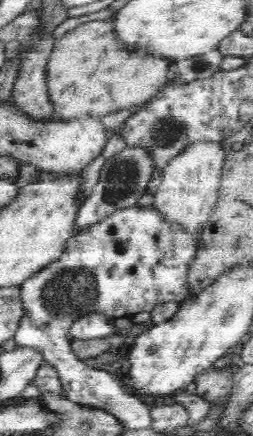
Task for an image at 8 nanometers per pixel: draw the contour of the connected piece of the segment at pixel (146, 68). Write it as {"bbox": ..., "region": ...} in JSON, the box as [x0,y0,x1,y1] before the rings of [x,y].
{"bbox":[45,20,168,123],"region":[[[94,20],[78,26],[66,33],[62,39],[54,43],[45,67],[45,91],[48,102],[52,106],[54,119],[59,123],[79,121],[82,117],[97,119],[102,122],[104,117],[120,111],[138,110],[144,103],[151,101],[158,90],[168,81],[168,63],[159,57],[139,59],[136,55],[127,55],[117,47],[113,39],[112,21]]]}

